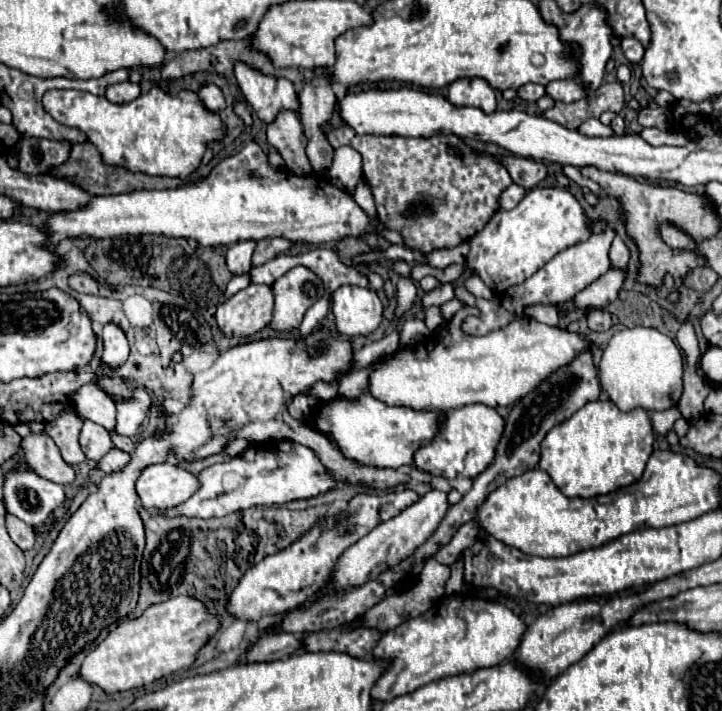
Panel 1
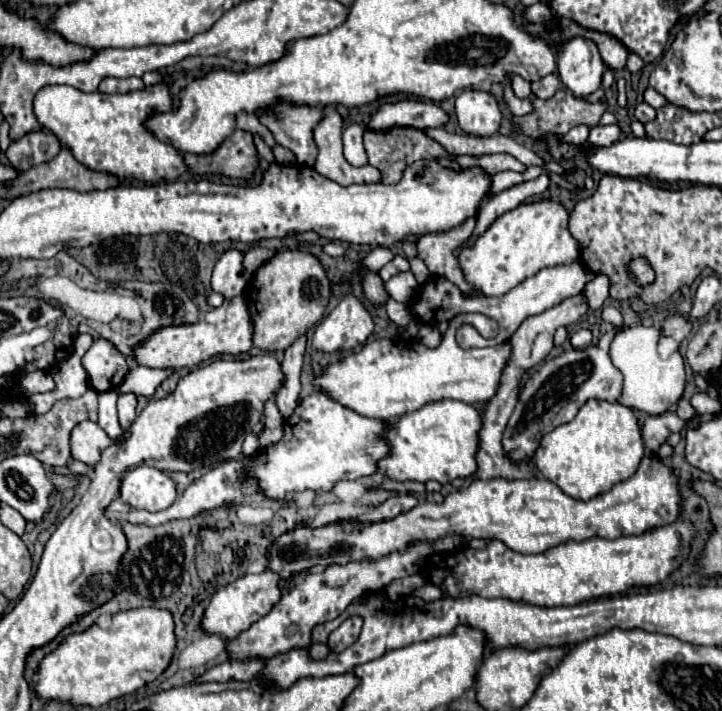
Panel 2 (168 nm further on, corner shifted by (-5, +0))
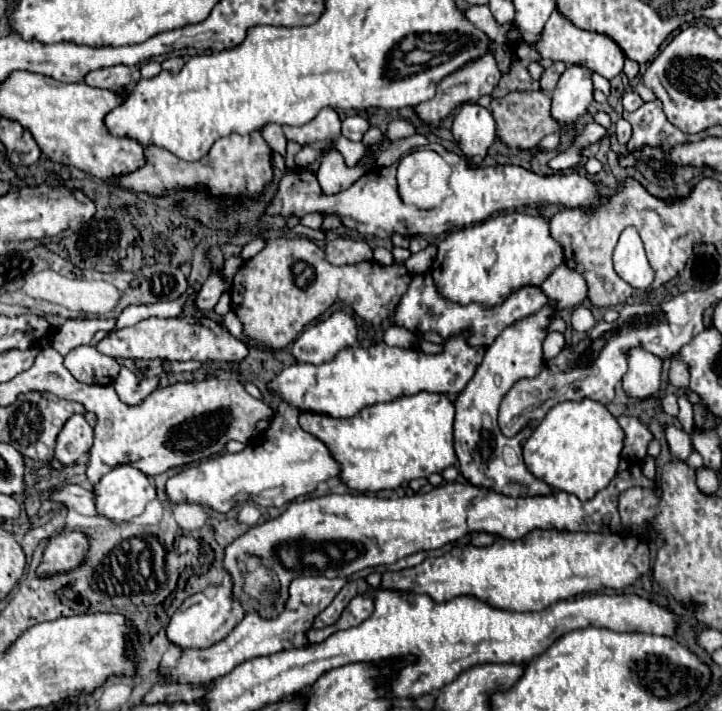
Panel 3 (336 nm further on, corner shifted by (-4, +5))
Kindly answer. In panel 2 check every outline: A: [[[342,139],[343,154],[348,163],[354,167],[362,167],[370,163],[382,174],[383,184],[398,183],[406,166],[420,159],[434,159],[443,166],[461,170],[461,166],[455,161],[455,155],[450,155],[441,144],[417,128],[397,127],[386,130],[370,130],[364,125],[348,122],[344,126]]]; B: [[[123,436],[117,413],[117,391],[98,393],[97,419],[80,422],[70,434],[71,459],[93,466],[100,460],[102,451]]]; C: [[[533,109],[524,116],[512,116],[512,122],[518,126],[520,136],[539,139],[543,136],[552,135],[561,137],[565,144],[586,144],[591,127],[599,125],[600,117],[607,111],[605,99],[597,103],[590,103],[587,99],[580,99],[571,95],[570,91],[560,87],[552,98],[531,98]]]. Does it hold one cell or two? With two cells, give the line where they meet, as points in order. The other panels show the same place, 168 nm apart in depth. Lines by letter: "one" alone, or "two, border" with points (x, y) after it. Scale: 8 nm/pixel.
A: two, border (366, 128), (362, 135), (362, 145), (369, 162)
B: two, border (96, 420), (96, 423), (113, 439)
C: two, border (590, 127), (584, 124), (575, 125), (561, 137)

